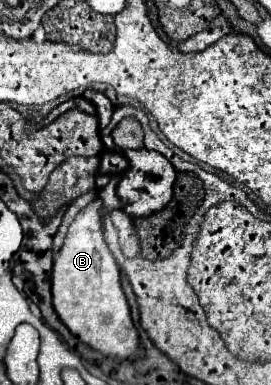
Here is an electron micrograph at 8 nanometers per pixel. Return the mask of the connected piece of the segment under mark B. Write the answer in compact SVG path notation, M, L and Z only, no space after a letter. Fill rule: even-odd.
M101 199L89 203L71 223L61 251L53 259L53 307L69 331L85 345L117 361L141 357L139 333L121 289L119 267L105 245L101 225Z

